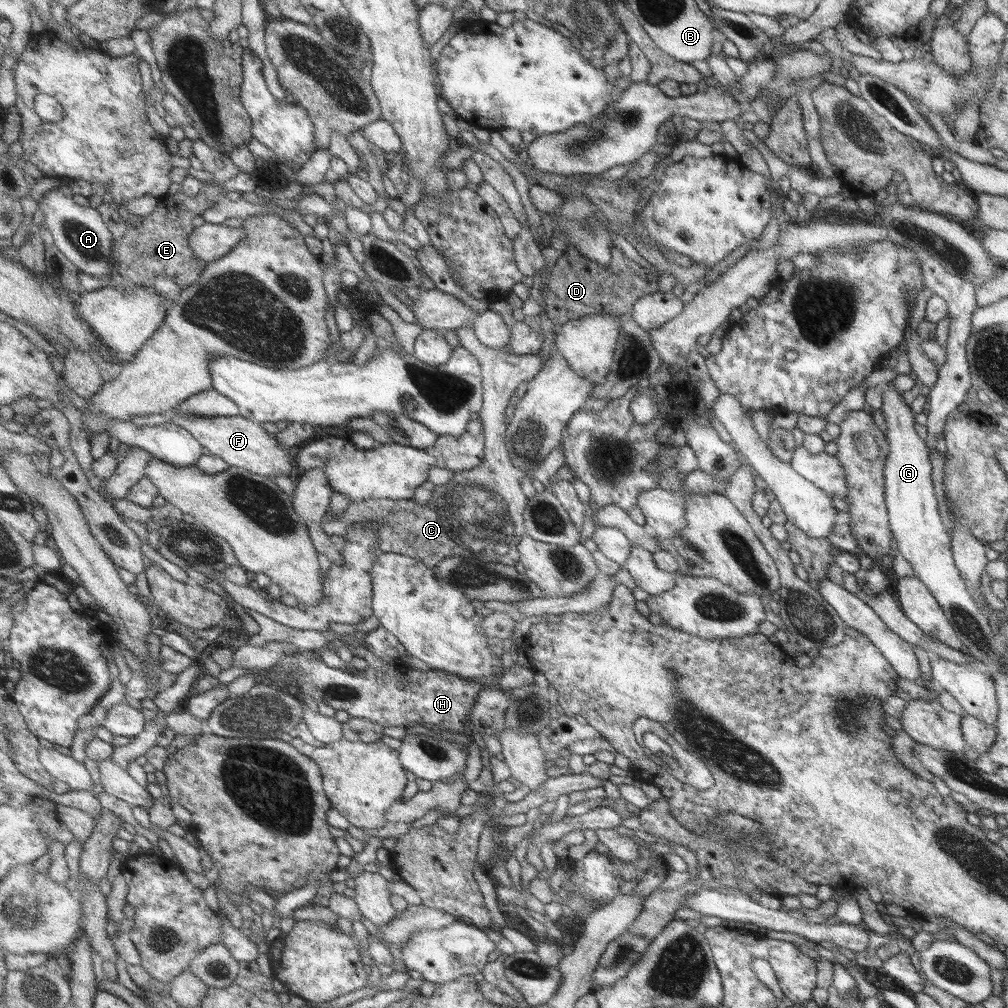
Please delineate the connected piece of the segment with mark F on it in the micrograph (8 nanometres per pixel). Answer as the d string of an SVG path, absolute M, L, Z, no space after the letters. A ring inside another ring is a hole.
M239 414L237 416L199 416L175 415L172 421L188 430L213 456L218 456L233 467L241 467L255 474L274 478L281 474L291 474L296 466L295 458L287 453L286 448L281 448L280 441L275 435L269 434L265 428L256 421L249 420Z

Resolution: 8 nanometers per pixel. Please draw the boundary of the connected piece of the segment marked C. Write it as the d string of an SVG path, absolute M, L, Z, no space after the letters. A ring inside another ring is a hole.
M467 325L458 328L459 346L469 350L481 362L484 386L484 407L479 417L484 424L486 455L484 462L468 471L455 472L452 480L435 486L433 499L427 506L420 507L413 499L393 501L370 499L353 501L343 516L324 521L322 527L330 536L340 537L348 532L356 522L377 521L382 524L379 530L380 547L383 553L401 553L423 560L431 568L447 557L463 555L475 556L481 561L503 563L507 566L521 564L521 551L518 544L526 533L524 512L528 499L523 494L521 480L529 476L529 471L517 468L508 451L507 408L509 400L517 388L530 382L544 367L541 354L518 356L503 349L493 349L479 342L474 328Z

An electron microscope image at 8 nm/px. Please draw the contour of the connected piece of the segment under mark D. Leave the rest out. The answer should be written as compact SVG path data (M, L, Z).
M609 246L609 256L611 261L607 267L599 267L591 259L581 255L575 247L566 248L565 253L557 258L542 293L546 303L545 310L553 324L561 326L570 320L593 314L627 315L637 299L658 291L657 277L629 260L618 248Z

